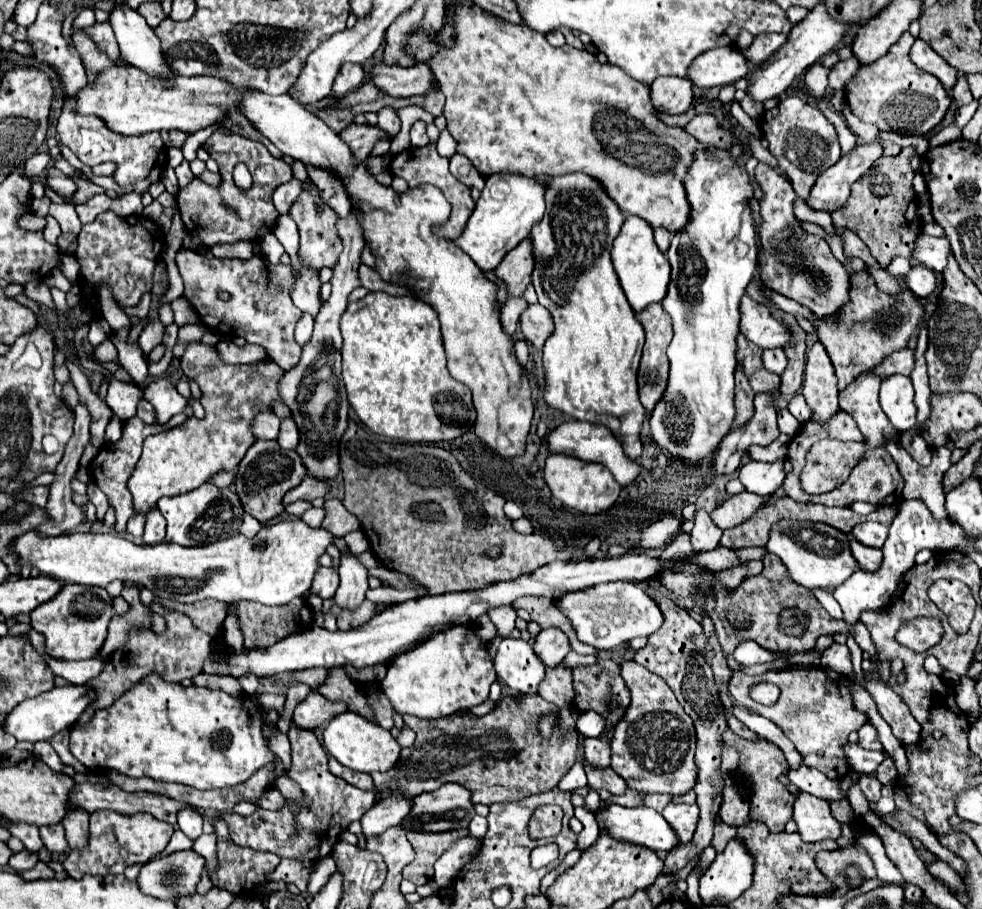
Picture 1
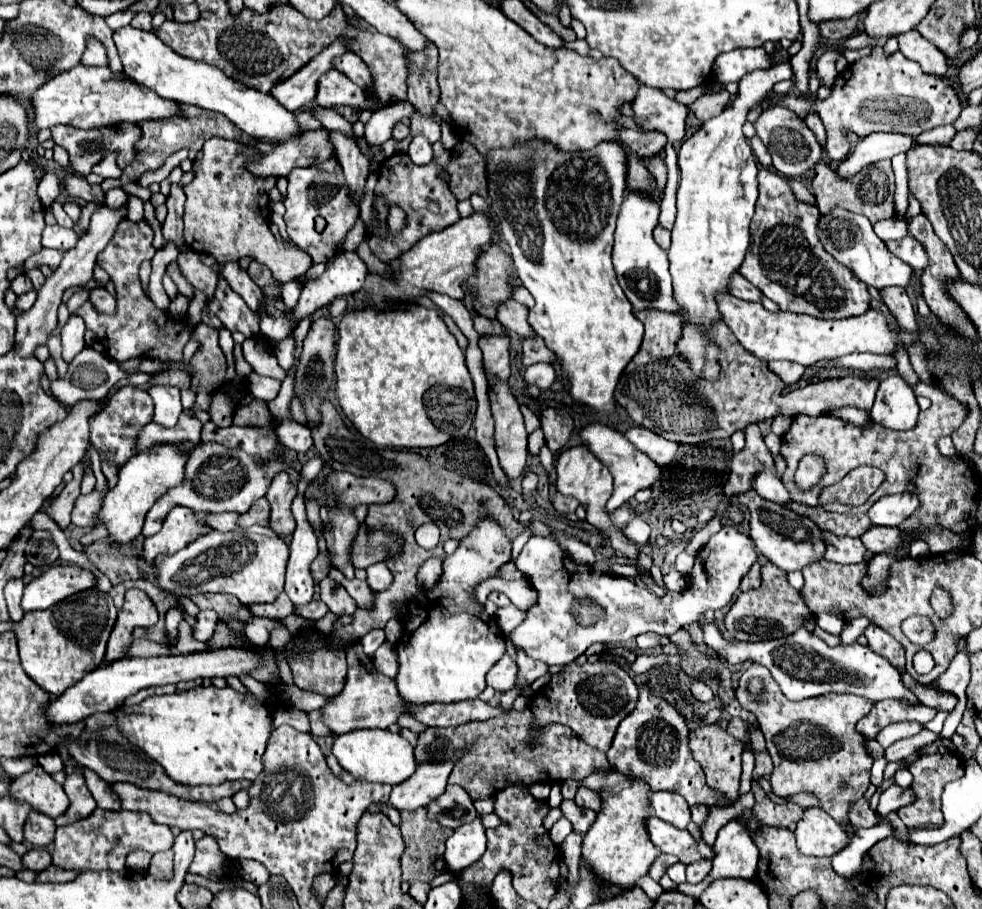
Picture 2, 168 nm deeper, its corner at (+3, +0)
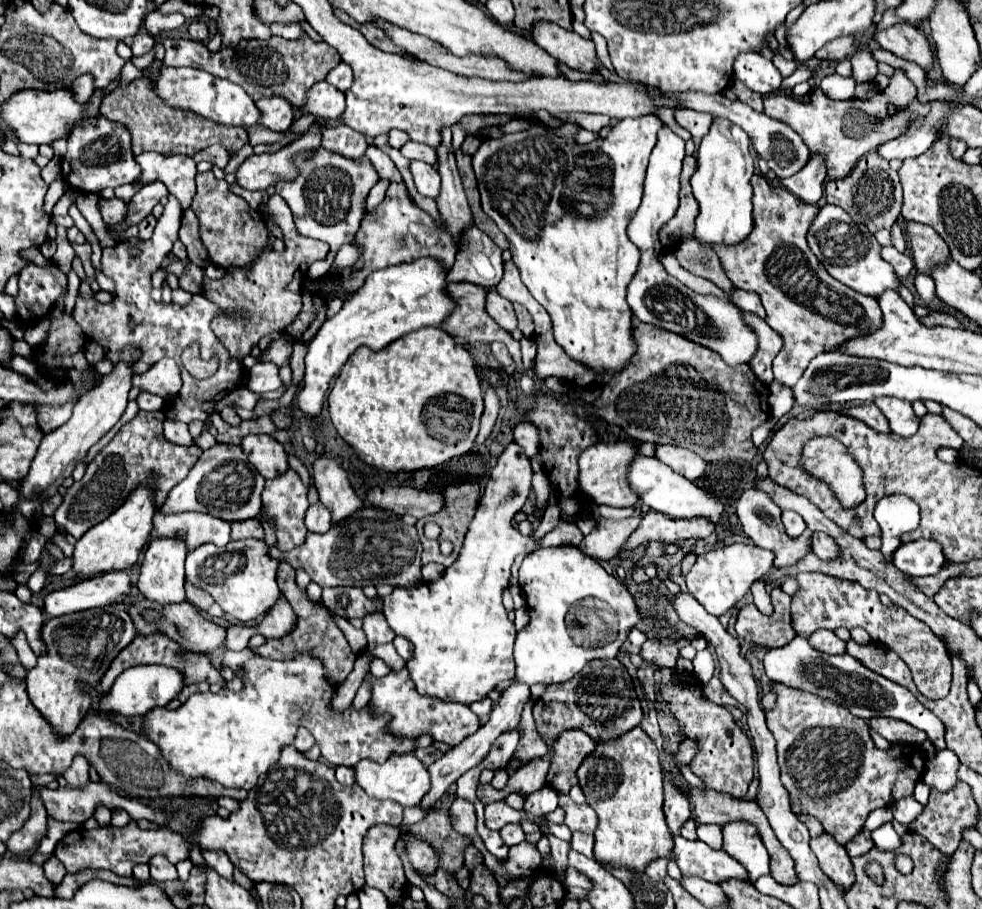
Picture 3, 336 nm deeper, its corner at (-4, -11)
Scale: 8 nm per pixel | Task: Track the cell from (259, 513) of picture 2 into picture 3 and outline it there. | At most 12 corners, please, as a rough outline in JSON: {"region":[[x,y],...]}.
{"region":[[259,519],[231,523],[231,539],[263,539]]}

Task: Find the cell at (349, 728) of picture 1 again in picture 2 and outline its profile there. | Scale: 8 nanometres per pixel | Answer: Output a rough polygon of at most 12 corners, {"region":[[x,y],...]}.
{"region":[[390,730],[334,736],[332,754],[360,782],[400,784],[414,748]]}

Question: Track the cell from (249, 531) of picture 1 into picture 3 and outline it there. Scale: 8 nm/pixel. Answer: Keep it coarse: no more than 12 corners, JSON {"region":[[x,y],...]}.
{"region":[[207,513],[153,515],[149,539],[173,537],[187,551],[229,543],[231,523]]}

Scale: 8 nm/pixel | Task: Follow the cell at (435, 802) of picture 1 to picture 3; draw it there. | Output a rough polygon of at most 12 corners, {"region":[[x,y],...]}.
{"region":[[457,797],[449,815],[453,829],[483,845],[477,831],[475,807]]}

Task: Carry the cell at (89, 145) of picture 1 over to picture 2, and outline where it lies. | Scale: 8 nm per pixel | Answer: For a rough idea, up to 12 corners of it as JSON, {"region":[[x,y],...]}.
{"region":[[52,126],[72,168],[88,176],[106,154],[120,150],[118,166],[136,158],[142,130]]}

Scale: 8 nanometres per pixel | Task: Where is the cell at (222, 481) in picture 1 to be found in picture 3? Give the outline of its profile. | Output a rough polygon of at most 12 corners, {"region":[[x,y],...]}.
{"region":[[239,445],[205,449],[161,511],[259,515],[263,485]]}

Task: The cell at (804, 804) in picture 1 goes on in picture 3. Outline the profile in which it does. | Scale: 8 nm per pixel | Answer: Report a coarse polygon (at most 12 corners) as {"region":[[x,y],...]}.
{"region":[[829,833],[811,839],[819,867],[847,891],[853,865]]}

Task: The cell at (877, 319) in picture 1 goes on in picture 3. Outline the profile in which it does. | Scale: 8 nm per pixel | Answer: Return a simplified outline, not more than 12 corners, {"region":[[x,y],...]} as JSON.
{"region":[[683,241],[675,257],[683,269],[731,291],[711,247]]}

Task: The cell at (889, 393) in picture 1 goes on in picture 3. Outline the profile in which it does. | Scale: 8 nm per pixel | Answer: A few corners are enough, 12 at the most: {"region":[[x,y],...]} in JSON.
{"region":[[875,399],[893,433],[911,437],[919,417],[905,399]]}

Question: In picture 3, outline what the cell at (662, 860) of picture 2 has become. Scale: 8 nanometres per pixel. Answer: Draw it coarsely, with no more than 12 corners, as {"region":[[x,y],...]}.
{"region":[[653,859],[645,873],[653,881],[667,877],[667,859]]}

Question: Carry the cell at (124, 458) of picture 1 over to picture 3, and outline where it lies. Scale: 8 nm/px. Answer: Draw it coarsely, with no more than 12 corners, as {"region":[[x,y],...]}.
{"region":[[165,419],[163,435],[175,445],[193,445],[187,425]]}

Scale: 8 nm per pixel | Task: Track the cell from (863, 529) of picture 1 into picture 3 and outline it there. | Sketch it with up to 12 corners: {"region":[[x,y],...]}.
{"region":[[935,539],[903,543],[893,565],[911,577],[945,565]]}

